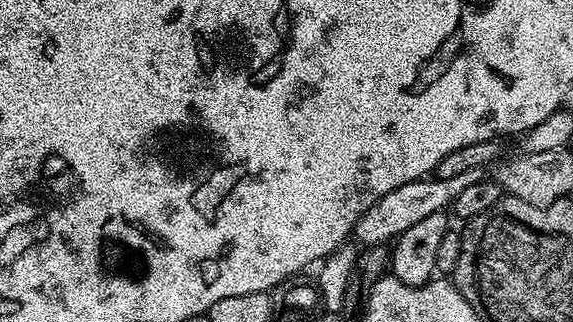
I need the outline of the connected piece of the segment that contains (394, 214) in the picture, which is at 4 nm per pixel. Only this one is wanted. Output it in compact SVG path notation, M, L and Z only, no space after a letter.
M469 170L460 176L452 176L448 180L437 176L427 176L417 178L415 182L402 184L399 188L388 192L388 196L380 196L380 200L376 200L376 204L372 204L372 208L368 208L368 212L364 212L362 219L354 225L353 237L359 238L363 247L389 243L417 221L424 220L434 212L449 209L461 192L464 192L469 186L478 185L479 181L479 171Z

